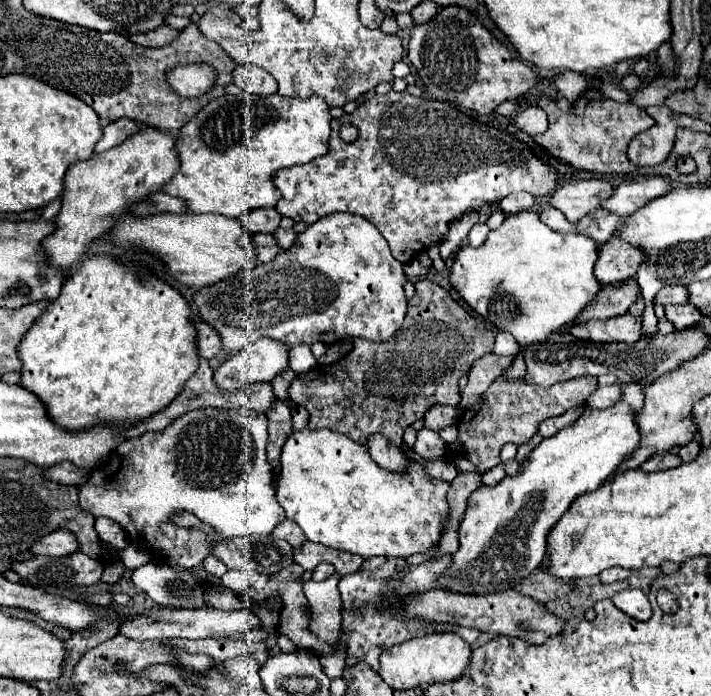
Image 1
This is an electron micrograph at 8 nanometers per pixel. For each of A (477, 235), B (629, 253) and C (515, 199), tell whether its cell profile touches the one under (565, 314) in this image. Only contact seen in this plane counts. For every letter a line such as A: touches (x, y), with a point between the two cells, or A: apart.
A: touches (481, 244)
B: touches (594, 267)
C: touches (517, 212)

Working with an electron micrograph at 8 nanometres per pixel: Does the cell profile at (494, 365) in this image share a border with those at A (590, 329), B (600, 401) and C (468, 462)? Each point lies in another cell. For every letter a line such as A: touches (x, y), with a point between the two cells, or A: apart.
A: apart
B: apart
C: touches (484, 392)

